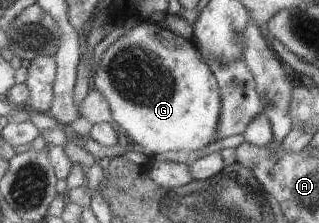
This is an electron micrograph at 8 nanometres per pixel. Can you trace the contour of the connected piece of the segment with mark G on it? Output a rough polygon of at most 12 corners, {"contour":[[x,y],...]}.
{"contour":[[141,19],[90,77],[153,155],[215,141],[216,78]]}

